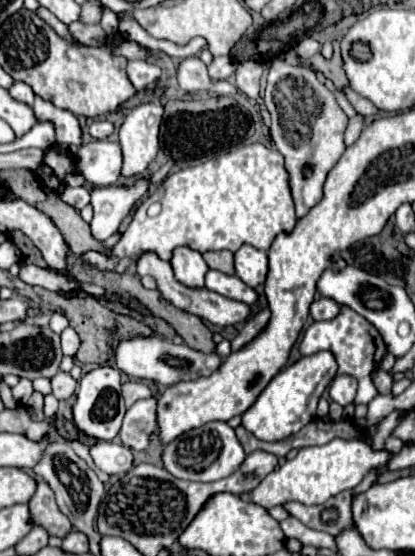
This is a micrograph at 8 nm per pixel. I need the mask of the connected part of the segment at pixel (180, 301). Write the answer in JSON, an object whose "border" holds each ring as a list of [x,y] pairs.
{"border":[[[146,252],[142,254],[138,260],[136,260],[136,270],[146,270],[150,276],[156,278],[158,282],[158,290],[160,294],[168,300],[168,302],[174,302],[174,306],[182,308],[182,310],[190,310],[190,314],[196,314],[216,326],[228,326],[228,324],[238,324],[238,322],[246,322],[252,314],[252,308],[244,302],[238,302],[238,300],[232,300],[232,298],[226,298],[222,294],[216,294],[212,290],[206,290],[206,288],[188,288],[184,286],[182,282],[178,282],[174,278],[174,272],[172,272],[172,266],[168,260],[162,260],[158,254],[154,252]]]}

